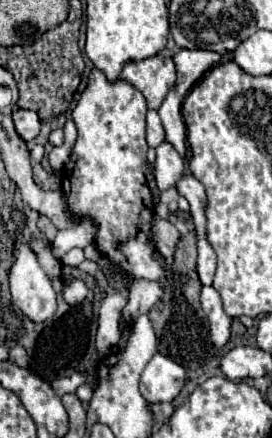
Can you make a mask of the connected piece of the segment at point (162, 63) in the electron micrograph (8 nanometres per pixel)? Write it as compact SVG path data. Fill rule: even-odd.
M161 56L129 62L125 64L119 80L129 82L135 90L139 90L145 96L149 110L159 110L169 88L175 84L175 64L171 58Z

